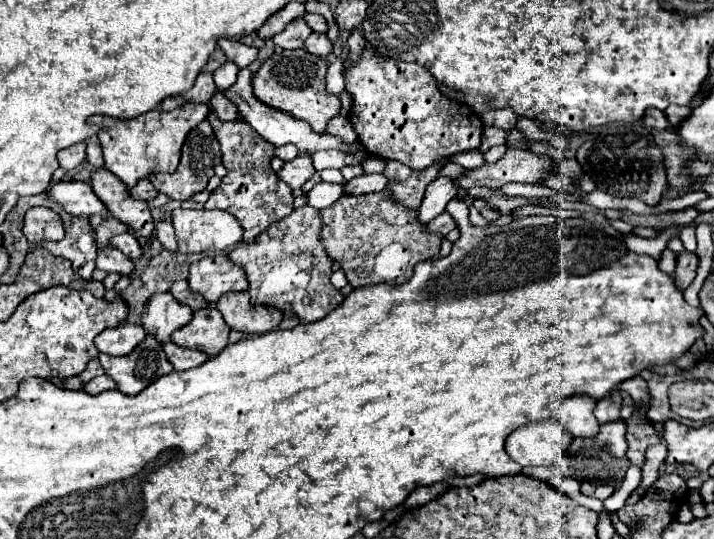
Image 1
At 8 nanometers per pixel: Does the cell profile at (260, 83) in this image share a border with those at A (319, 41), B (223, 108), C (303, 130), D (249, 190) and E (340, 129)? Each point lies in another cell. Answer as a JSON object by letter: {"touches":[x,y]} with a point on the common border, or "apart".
{"A":{"touches":[312,53]},"B":"apart","C":{"touches":[283,111]},"D":"apart","E":{"touches":[329,121]}}

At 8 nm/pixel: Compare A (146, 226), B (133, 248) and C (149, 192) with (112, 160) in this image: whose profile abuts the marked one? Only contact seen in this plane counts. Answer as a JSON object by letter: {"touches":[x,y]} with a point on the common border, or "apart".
{"A":{"touches":[116,176]},"B":"apart","C":{"touches":[137,182]}}

